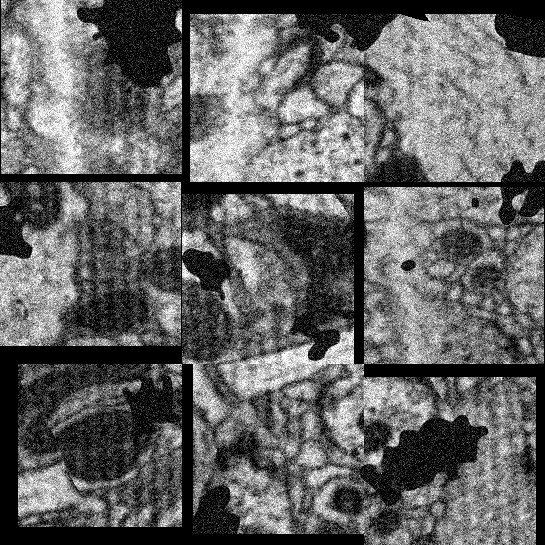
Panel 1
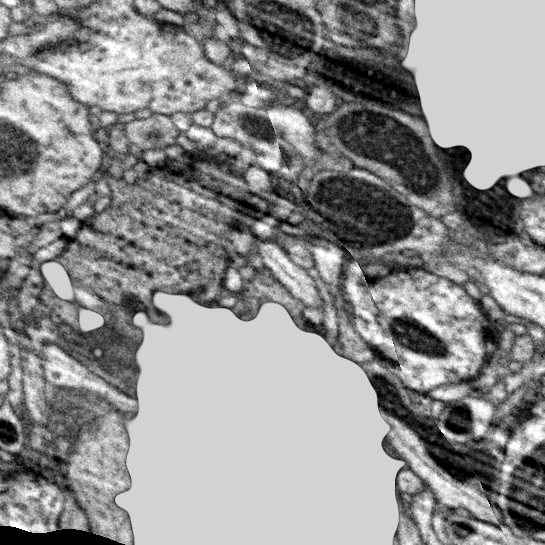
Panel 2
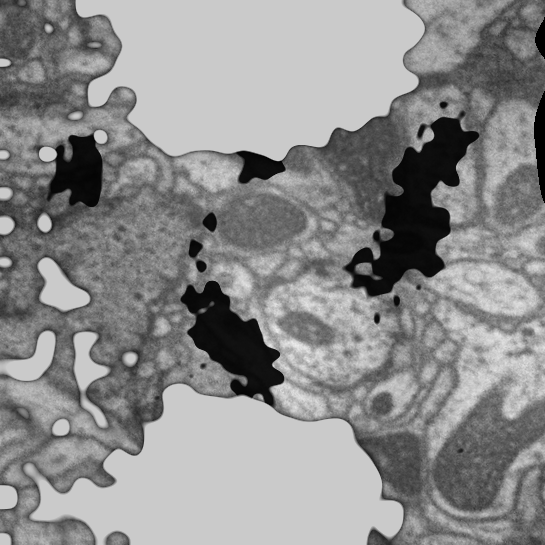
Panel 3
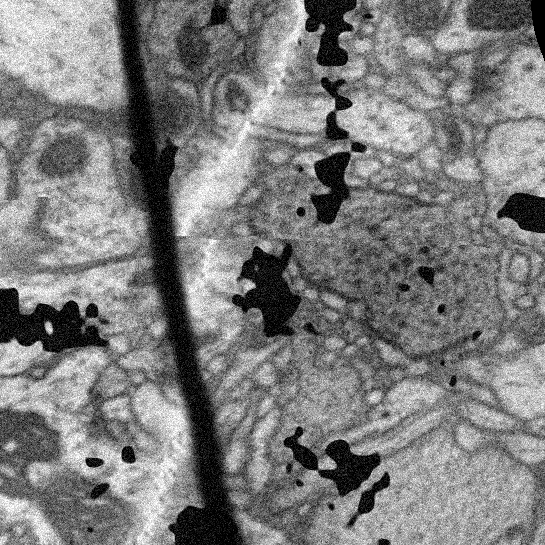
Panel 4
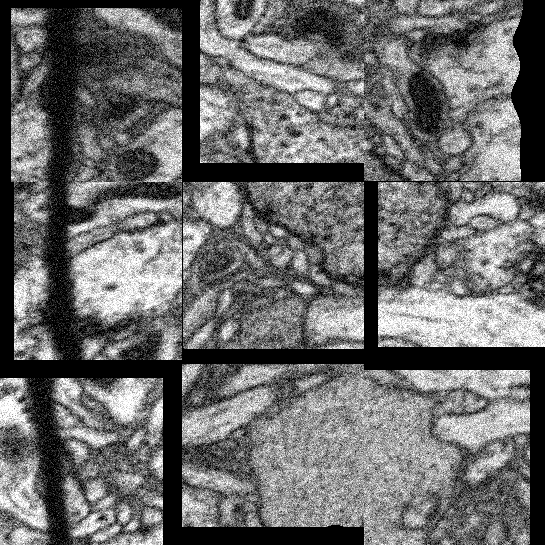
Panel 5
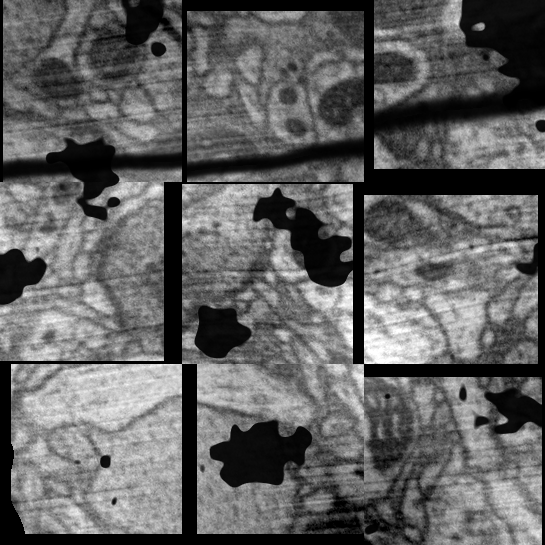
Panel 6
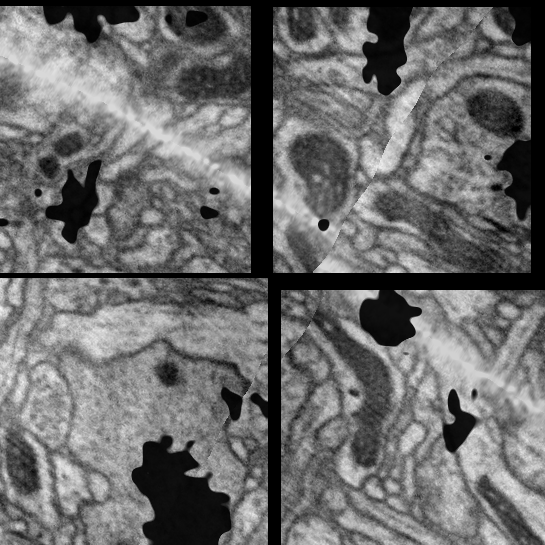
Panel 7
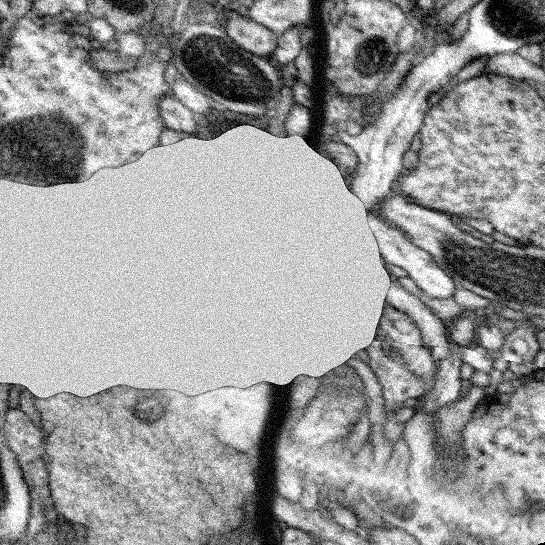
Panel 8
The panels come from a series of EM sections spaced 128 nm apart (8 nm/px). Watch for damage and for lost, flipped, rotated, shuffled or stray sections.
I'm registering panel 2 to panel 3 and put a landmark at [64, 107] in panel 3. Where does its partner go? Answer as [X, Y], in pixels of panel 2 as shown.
[175, 45]

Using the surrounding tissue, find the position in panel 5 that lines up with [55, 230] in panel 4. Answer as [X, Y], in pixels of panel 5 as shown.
[18, 152]

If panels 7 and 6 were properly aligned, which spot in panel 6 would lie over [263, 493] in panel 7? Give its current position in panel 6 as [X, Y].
[312, 509]

